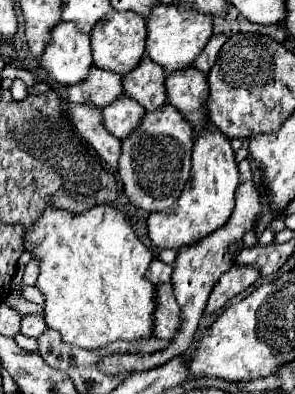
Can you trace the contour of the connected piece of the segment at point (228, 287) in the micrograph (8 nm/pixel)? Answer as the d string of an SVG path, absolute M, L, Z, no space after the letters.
M231 266L225 274L221 274L221 280L217 280L217 284L207 300L205 314L217 312L221 306L225 306L227 300L231 300L235 294L247 290L257 278L259 278L259 270L253 266Z

